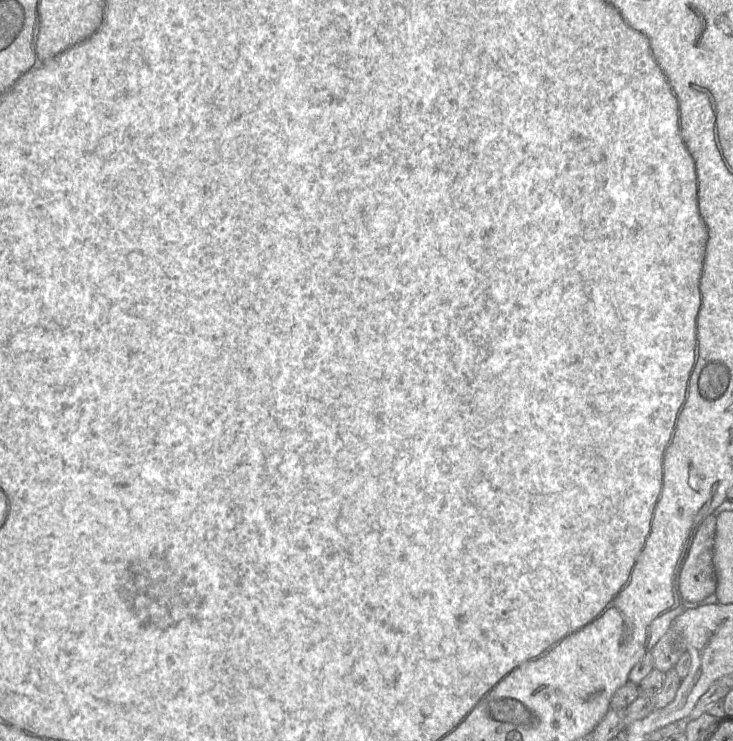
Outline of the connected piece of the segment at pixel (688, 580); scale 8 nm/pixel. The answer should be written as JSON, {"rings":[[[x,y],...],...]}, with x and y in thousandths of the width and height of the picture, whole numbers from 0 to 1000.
{"rings":[[[966,695],[950,715],[926,773],[932,812],[952,814],[974,803],[978,776],[973,760],[978,698]]]}

